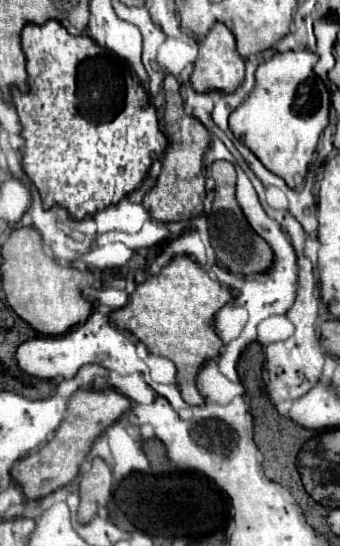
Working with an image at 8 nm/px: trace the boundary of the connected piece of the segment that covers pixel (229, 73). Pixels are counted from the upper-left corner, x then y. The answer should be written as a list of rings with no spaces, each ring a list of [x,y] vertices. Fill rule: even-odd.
[[[221,22],[213,24],[213,28],[207,34],[207,38],[199,44],[199,56],[195,60],[195,70],[191,74],[193,90],[195,92],[219,90],[219,92],[227,92],[229,94],[229,92],[235,92],[243,84],[243,78],[245,78],[245,62],[237,54],[235,38],[233,38],[231,30]]]

